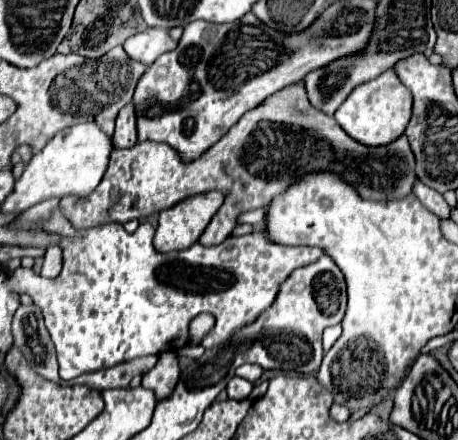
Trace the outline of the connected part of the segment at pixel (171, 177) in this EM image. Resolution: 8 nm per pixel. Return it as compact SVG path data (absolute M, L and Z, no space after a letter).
M299 81L299 83L293 83L293 85L273 93L263 103L259 103L255 109L247 111L239 119L239 123L235 123L219 143L215 143L201 157L197 157L189 163L185 163L183 157L179 155L179 151L167 143L145 141L145 143L135 143L131 149L113 149L109 165L107 165L107 175L103 175L99 187L87 199L63 197L59 203L59 209L75 229L89 229L99 223L111 223L111 221L125 223L129 219L149 217L153 213L173 207L181 199L187 199L187 197L203 193L203 191L217 189L225 195L225 203L215 213L215 217L207 225L205 233L199 237L199 243L201 245L219 245L227 235L231 235L241 213L257 209L257 207L267 207L273 201L273 197L285 193L303 175L321 173L321 171L341 177L363 199L373 199L373 201L381 201L381 203L393 201L393 199L399 201L399 199L407 197L413 191L413 183L417 181L415 157L413 157L409 139L405 133L389 145L381 145L381 147L363 145L363 143L355 141L353 137L349 137L337 125L337 121L333 117L327 117L323 111L315 109L307 99L305 83Z

